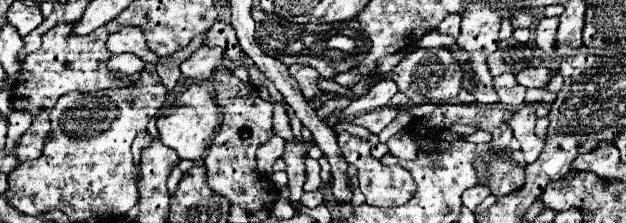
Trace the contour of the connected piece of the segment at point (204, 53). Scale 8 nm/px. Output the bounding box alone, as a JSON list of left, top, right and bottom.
[179,45,223,81]

